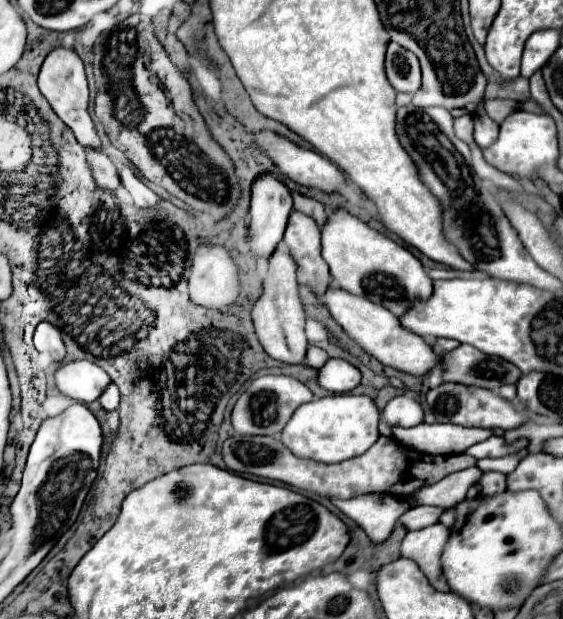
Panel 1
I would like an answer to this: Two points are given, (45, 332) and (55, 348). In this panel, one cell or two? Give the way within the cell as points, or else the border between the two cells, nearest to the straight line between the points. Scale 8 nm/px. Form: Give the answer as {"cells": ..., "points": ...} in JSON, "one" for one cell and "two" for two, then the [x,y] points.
{"cells":"one","points":[[52,338]]}

